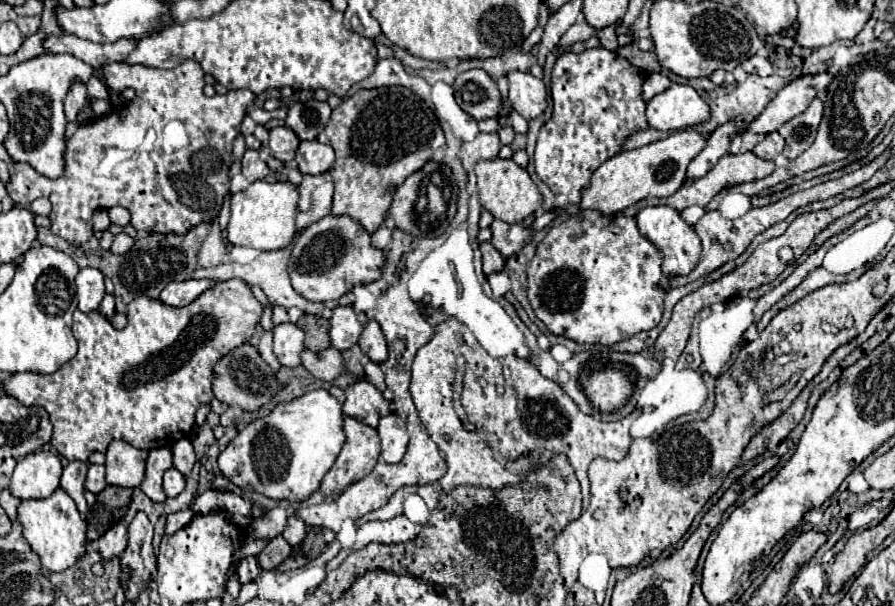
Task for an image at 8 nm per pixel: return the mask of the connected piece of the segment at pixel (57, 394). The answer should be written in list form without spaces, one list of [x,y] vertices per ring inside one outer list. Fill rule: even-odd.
[[[227,279],[213,285],[185,307],[167,307],[157,299],[135,297],[127,309],[127,327],[117,331],[99,311],[73,313],[73,335],[79,343],[77,355],[51,375],[15,373],[3,383],[7,395],[23,405],[45,407],[53,423],[51,445],[69,461],[87,461],[93,451],[107,451],[113,439],[121,439],[137,449],[171,449],[179,439],[187,437],[195,425],[199,405],[211,403],[211,379],[215,363],[237,345],[251,339],[259,319],[261,305],[253,297],[251,287],[241,279]]]

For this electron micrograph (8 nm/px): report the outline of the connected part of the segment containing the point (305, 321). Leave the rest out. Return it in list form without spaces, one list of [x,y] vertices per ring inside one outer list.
[[[303,315],[297,327],[305,331],[305,347],[311,351],[323,351],[331,347],[329,341],[329,321],[317,315]]]

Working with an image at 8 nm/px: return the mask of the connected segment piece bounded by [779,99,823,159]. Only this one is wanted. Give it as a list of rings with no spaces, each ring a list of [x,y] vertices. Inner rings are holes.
[[[813,99],[813,103],[801,115],[789,119],[779,129],[779,135],[785,139],[783,155],[787,159],[795,159],[811,147],[811,143],[817,135],[821,117],[823,117],[823,103],[821,103],[821,99]]]

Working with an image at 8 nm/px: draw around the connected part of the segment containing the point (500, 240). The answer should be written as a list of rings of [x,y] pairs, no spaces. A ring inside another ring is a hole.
[[[557,209],[543,213],[541,217],[535,217],[535,221],[525,227],[521,223],[505,223],[501,219],[495,219],[491,223],[491,245],[501,253],[503,259],[509,259],[511,255],[519,253],[527,243],[531,243],[533,235],[543,229],[545,225],[549,225],[553,219],[557,217]]]

